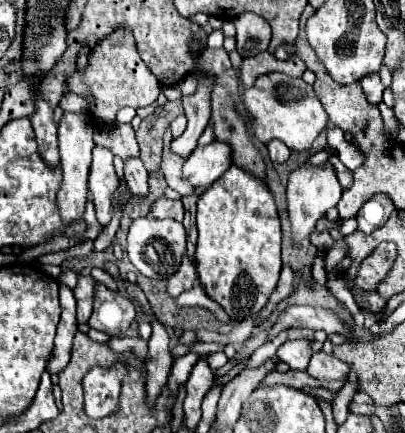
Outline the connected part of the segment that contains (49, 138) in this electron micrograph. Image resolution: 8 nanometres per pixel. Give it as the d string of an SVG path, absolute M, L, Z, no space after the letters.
M37 100L37 112L29 118L35 130L35 140L39 144L39 154L49 168L59 166L57 152L57 126L53 122L53 110L45 100Z

